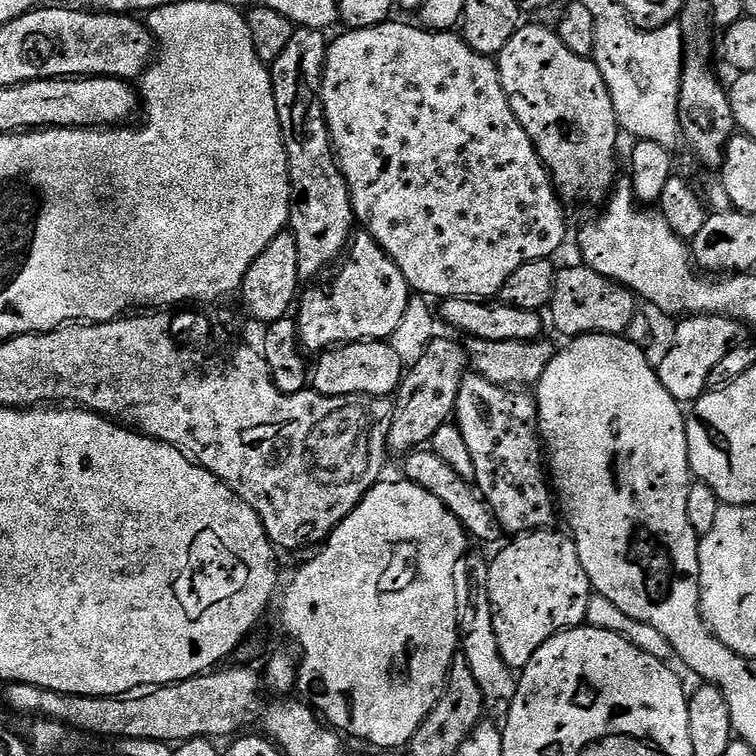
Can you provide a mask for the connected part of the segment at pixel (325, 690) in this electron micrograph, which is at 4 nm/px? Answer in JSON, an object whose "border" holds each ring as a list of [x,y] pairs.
{"border":[[[397,479],[397,484],[381,482],[366,493],[364,499],[337,528],[323,541],[320,553],[308,560],[292,576],[292,581],[284,588],[280,596],[280,624],[284,632],[300,644],[298,652],[298,692],[301,697],[333,729],[353,736],[356,740],[365,740],[376,748],[400,748],[411,745],[418,726],[432,713],[434,706],[444,693],[444,683],[448,680],[448,671],[458,655],[458,613],[462,608],[461,597],[456,597],[456,567],[465,563],[469,555],[470,537],[461,526],[460,520],[442,506],[432,492],[422,490],[422,486],[411,484],[406,479]]]}

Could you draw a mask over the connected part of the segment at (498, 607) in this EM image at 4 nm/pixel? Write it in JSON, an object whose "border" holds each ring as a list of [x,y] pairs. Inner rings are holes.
{"border":[[[556,531],[519,533],[509,539],[512,541],[496,557],[491,557],[488,566],[488,593],[494,614],[494,634],[498,636],[498,650],[502,650],[502,658],[506,658],[513,670],[524,668],[526,662],[534,658],[534,650],[538,650],[542,642],[568,628],[579,628],[586,621],[586,606],[594,589],[586,570],[582,570],[582,562],[571,535]]]}

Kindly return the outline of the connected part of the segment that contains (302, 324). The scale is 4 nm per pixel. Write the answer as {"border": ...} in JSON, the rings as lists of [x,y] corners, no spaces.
{"border":[[[360,230],[353,235],[339,268],[332,292],[328,288],[316,288],[313,292],[305,291],[299,301],[300,316],[295,321],[300,331],[298,343],[305,353],[320,354],[333,346],[359,340],[387,341],[406,313],[410,297],[406,278],[370,233]]]}

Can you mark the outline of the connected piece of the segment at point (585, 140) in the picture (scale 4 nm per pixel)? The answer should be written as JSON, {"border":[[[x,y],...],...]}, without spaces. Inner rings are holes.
{"border":[[[527,24],[517,28],[498,57],[502,90],[508,95],[510,110],[514,110],[514,118],[522,122],[522,130],[526,130],[541,162],[548,167],[557,193],[565,201],[577,200],[584,204],[589,200],[597,206],[603,205],[618,180],[616,143],[622,139],[620,123],[616,120],[614,102],[610,102],[606,82],[595,59],[574,54],[574,50],[562,42],[559,31],[552,29],[551,32],[540,24]]]}

